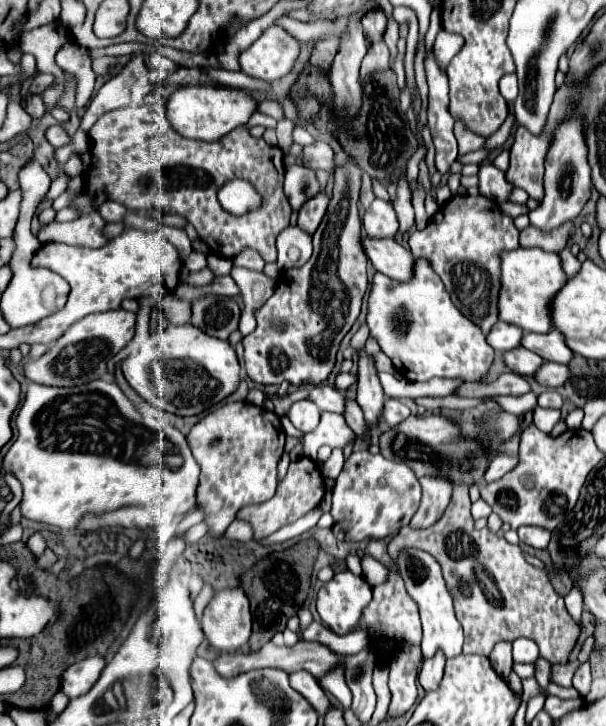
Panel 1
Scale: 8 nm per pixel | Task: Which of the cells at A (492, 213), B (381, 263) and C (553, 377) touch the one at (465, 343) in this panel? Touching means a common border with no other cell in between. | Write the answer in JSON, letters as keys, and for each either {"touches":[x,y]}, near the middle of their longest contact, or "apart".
{"A":{"touches":[449,294]},"B":{"touches":[397,279]},"C":"apart"}

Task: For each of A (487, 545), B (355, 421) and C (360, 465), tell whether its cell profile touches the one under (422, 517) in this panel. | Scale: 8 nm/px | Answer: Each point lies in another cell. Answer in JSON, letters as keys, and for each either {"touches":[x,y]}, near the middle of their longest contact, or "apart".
{"A":{"touches":[439,519]},"B":"apart","C":{"touches":[419,503]}}

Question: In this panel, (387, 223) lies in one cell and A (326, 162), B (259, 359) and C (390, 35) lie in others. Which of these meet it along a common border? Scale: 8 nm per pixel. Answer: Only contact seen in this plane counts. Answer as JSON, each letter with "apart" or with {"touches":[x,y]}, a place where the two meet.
{"A":"apart","B":{"touches":[361,224]},"C":"apart"}

